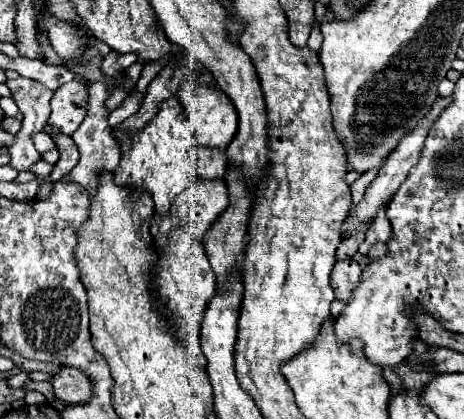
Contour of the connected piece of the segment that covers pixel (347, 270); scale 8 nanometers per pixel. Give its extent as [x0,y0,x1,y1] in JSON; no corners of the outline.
[332,259,362,301]

